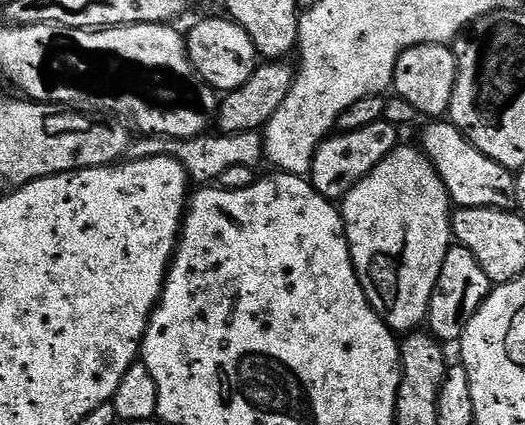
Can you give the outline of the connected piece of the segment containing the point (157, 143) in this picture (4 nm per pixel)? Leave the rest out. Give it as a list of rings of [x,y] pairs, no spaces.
[[[224,132],[221,134],[207,134],[198,136],[195,140],[173,140],[167,136],[148,136],[139,139],[133,145],[135,157],[171,156],[186,167],[187,177],[191,181],[199,180],[199,185],[210,186],[218,181],[220,174],[224,174],[232,166],[248,166],[252,169],[259,167],[264,160],[264,142],[262,132]]]

